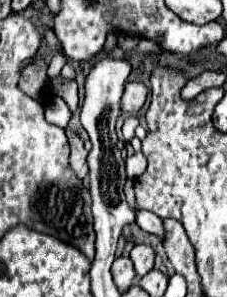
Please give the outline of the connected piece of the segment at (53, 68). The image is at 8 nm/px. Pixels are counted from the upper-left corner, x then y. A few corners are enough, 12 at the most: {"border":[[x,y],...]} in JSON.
{"border":[[63,52],[54,55],[48,65],[50,79],[61,74],[67,57]]}

